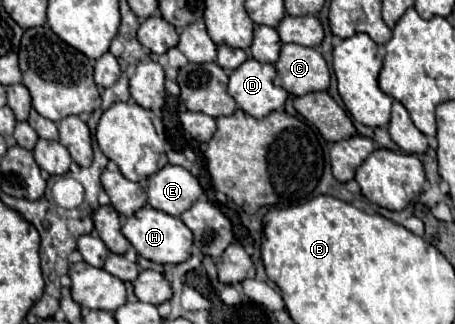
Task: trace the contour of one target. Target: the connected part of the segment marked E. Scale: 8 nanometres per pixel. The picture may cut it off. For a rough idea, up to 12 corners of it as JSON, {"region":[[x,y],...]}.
{"region":[[183,166],[145,180],[155,210],[179,216],[203,190]]}

